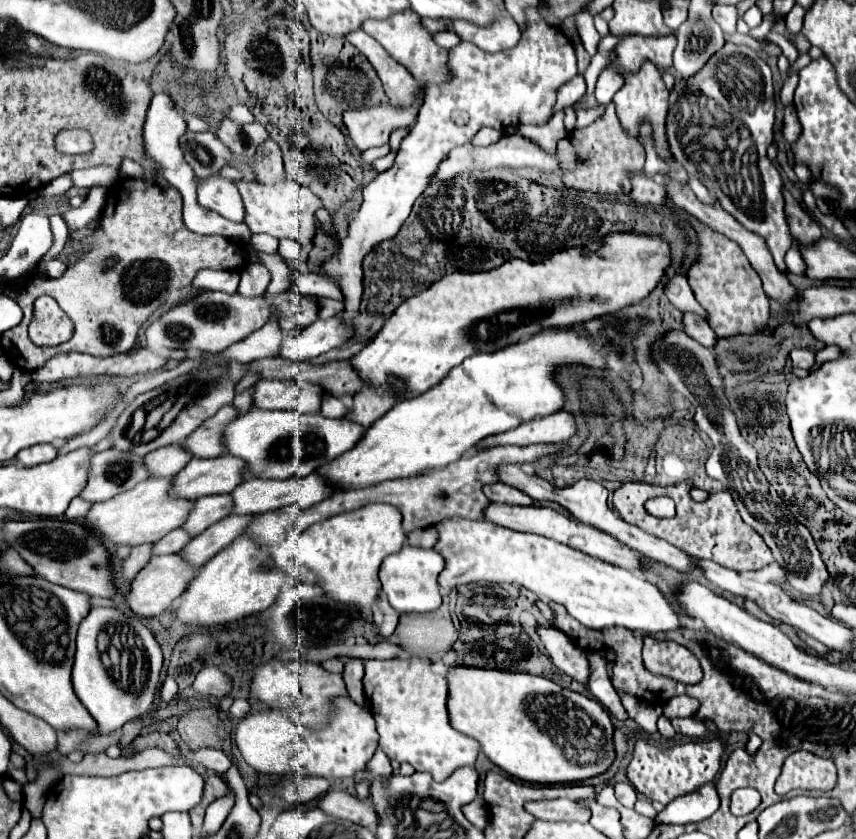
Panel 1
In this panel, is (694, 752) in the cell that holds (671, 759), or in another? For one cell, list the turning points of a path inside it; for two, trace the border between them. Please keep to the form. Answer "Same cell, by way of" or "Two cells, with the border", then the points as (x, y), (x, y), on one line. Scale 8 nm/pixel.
Same cell, by way of (681, 754)

